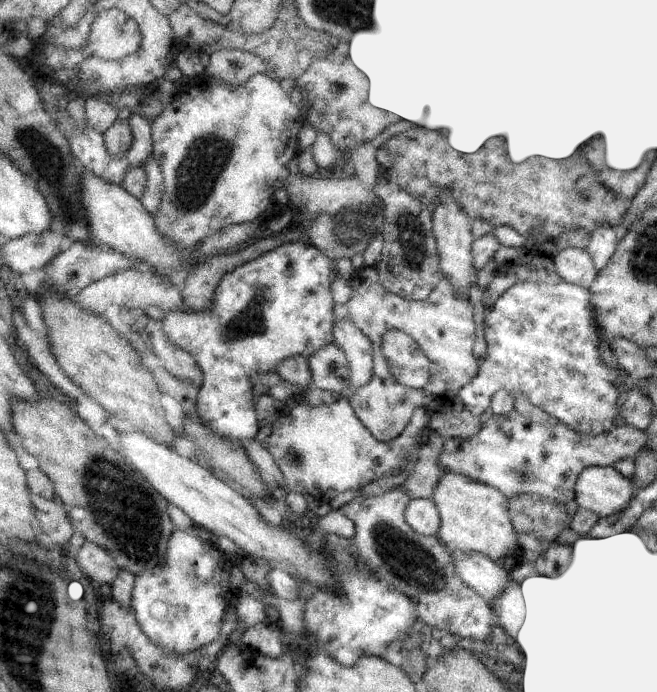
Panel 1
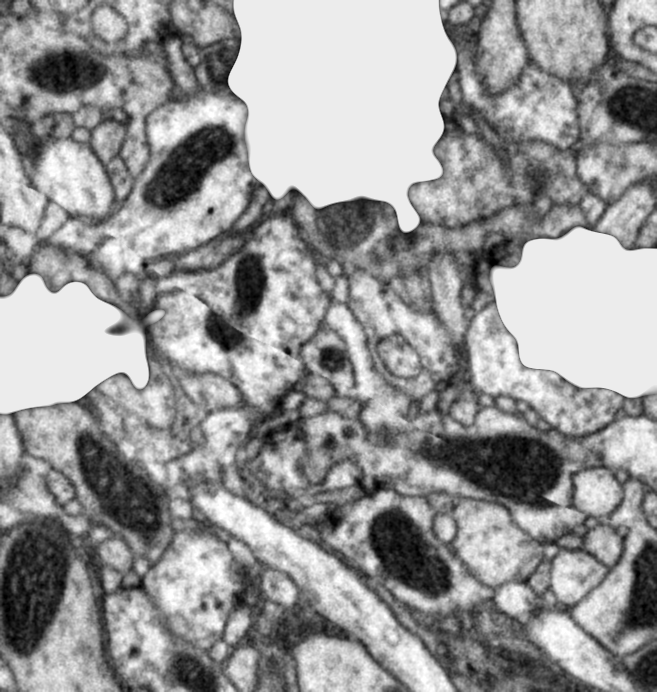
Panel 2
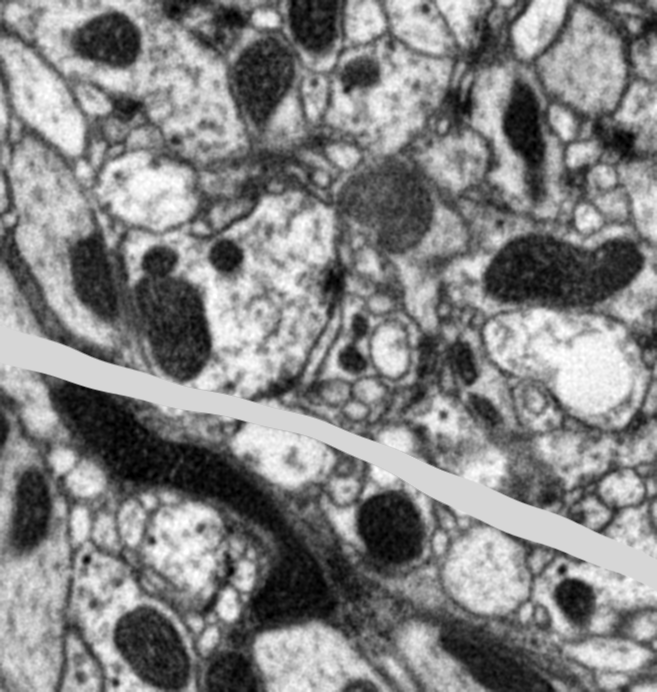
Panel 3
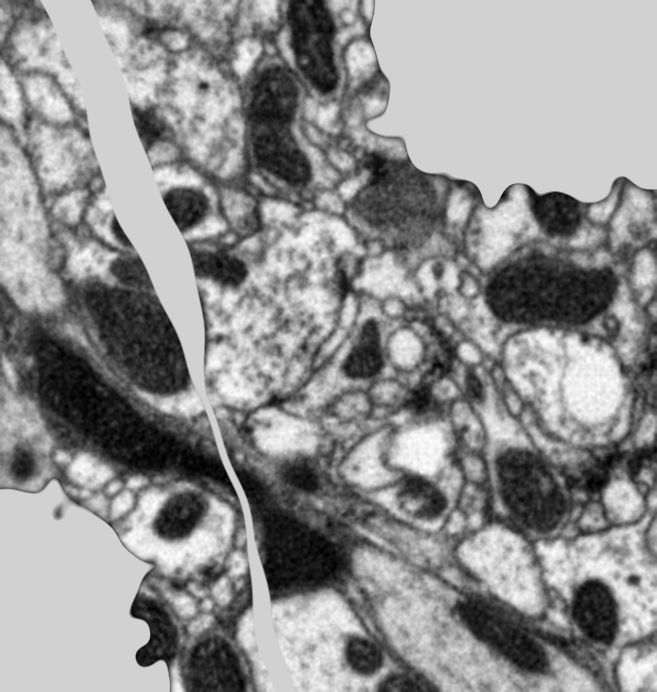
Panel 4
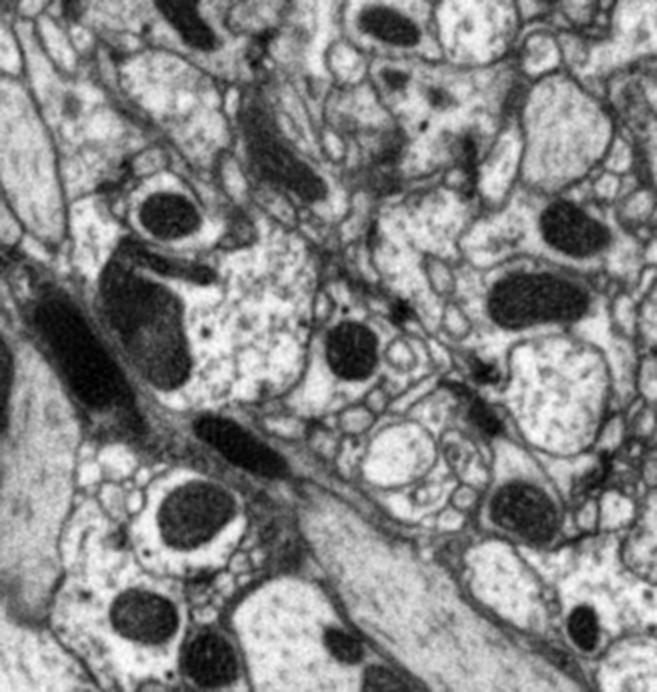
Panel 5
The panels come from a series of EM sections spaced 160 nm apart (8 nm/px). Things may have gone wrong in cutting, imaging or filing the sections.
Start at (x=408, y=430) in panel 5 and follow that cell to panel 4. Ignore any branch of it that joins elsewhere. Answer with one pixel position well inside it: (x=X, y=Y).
(x=365, y=467)

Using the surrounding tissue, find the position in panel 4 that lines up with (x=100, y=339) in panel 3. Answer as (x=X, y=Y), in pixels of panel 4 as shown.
(x=72, y=362)

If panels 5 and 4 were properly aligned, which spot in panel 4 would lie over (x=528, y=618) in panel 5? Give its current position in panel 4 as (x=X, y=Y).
(x=539, y=614)

